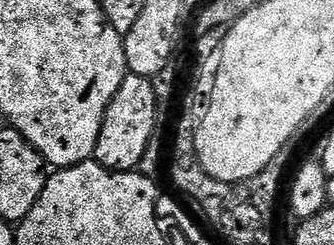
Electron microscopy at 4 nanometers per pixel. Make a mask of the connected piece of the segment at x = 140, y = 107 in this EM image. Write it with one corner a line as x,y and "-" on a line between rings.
126,73
123,84
119,84
119,92
115,92
103,116
103,128
99,128
99,140
95,144
93,158
108,170
136,171
143,160
143,152
147,152
147,144
158,133
157,125
157,101
152,81

